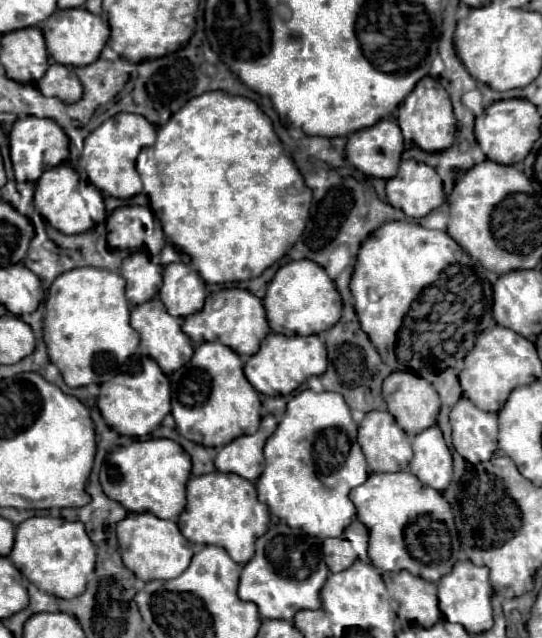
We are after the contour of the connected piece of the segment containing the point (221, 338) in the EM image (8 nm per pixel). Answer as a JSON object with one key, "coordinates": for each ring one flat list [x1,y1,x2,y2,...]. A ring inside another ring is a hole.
{"coordinates":[[240,288,222,290,220,298,224,298,220,308,214,306,216,298,208,298,206,306,198,314,190,314,190,318,184,318,182,330,190,336,190,340,194,344,222,342,222,344,230,346,234,352,238,352,240,356,252,356,258,350,262,338,270,332,262,300,256,298,252,292,240,290]]}

